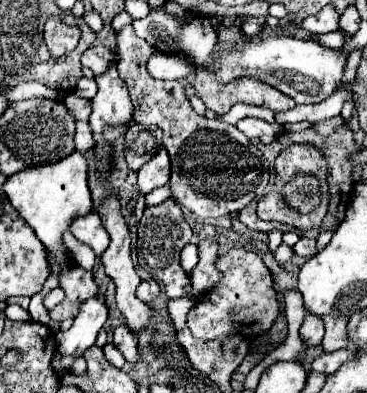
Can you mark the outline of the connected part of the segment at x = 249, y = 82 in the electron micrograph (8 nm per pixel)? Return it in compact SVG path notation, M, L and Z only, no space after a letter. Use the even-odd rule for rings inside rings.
M198 69L192 85L196 87L196 95L206 103L206 107L218 115L226 113L234 103L264 105L276 113L288 111L296 105L288 95L282 95L278 89L254 77L242 77L222 85L214 79L214 71Z

